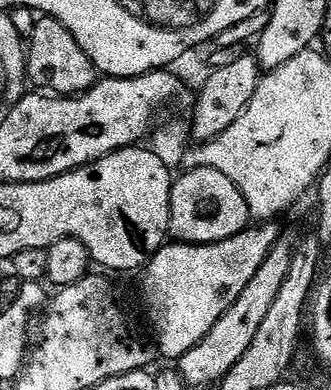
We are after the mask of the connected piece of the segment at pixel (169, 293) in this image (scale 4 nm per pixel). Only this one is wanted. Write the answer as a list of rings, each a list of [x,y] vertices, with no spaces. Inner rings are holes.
[[[265,220],[246,227],[243,232],[236,233],[227,240],[206,243],[171,242],[162,246],[144,269],[143,298],[157,346],[167,359],[180,361],[187,351],[201,342],[227,308],[239,298],[239,293],[247,288],[255,273],[259,272],[263,261],[270,254],[270,248],[283,236],[279,225],[281,224],[278,221]]]

